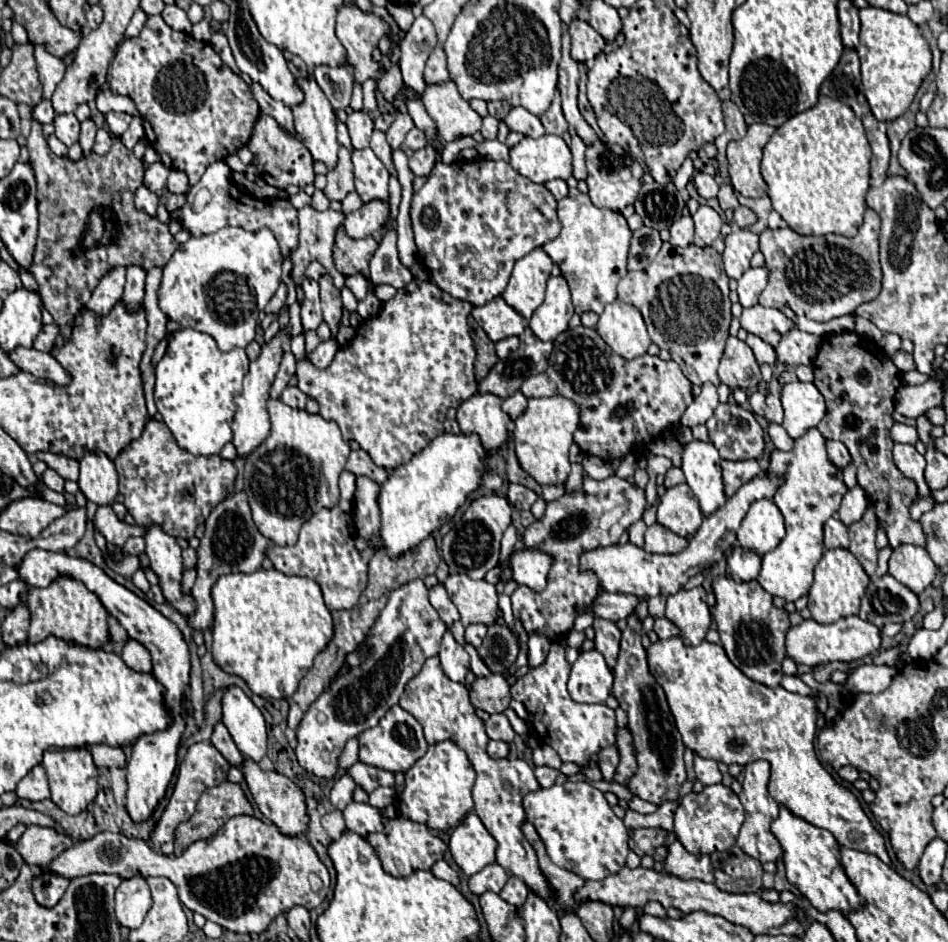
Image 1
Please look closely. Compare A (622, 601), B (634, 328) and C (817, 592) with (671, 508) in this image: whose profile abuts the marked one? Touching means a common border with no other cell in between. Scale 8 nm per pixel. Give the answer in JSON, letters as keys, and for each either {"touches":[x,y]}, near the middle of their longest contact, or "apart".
{"A":"apart","B":"apart","C":"apart"}

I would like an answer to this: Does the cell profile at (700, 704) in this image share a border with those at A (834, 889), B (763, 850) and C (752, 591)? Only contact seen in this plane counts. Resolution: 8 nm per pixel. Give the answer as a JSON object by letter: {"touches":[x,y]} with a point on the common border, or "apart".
{"A":{"touches":[812,824]},"B":{"touches":[769,778]},"C":{"touches":[743,672]}}

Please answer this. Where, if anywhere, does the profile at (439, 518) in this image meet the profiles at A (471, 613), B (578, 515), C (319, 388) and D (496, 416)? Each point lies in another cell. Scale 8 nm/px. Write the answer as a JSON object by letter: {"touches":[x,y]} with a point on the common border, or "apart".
{"A":"apart","B":"apart","C":{"touches":[418,453]},"D":{"touches":[479,439]}}

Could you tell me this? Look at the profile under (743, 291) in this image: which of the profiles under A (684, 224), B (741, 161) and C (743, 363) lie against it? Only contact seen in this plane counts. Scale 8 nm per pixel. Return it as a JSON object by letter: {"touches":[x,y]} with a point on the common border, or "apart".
{"A":"apart","B":"apart","C":"apart"}

